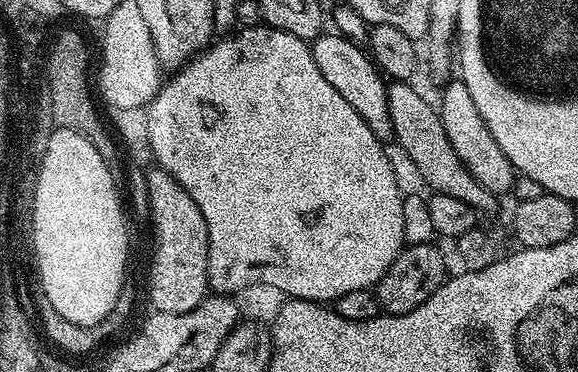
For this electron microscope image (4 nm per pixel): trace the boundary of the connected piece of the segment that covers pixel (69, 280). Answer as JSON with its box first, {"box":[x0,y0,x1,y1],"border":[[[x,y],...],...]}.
{"box":[34,130,132,326],"border":[[[69,130],[55,132],[52,134],[52,138],[48,140],[50,141],[50,153],[48,153],[48,158],[44,160],[42,189],[40,195],[36,197],[36,244],[34,245],[34,254],[37,260],[37,276],[42,282],[44,294],[48,296],[48,302],[65,320],[76,322],[80,326],[92,326],[93,324],[99,324],[116,306],[117,296],[121,292],[123,281],[128,276],[126,274],[126,251],[131,251],[132,248],[131,233],[128,231],[128,216],[126,212],[122,213],[122,200],[118,197],[117,186],[114,185],[115,173],[110,171],[110,168],[104,162],[104,158],[100,158],[100,150],[96,150],[96,146],[92,146],[92,142],[87,136],[76,130]]]}

